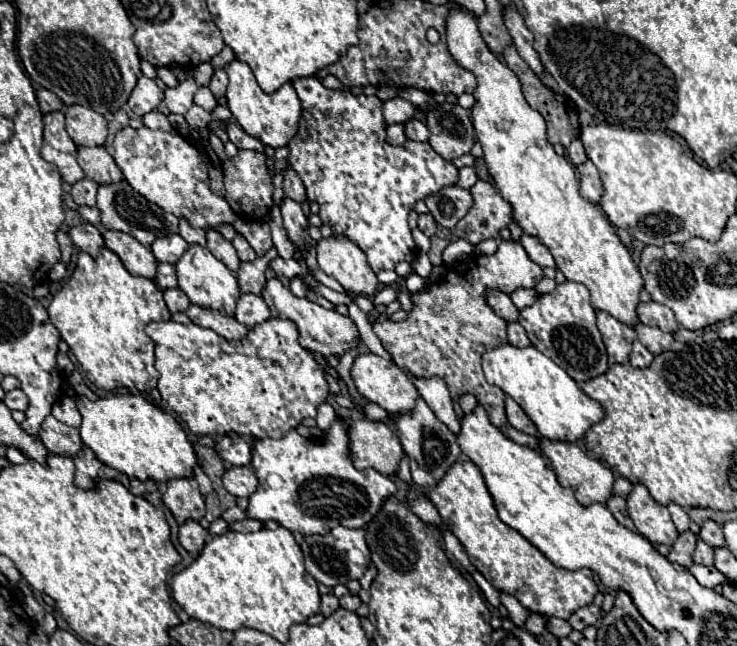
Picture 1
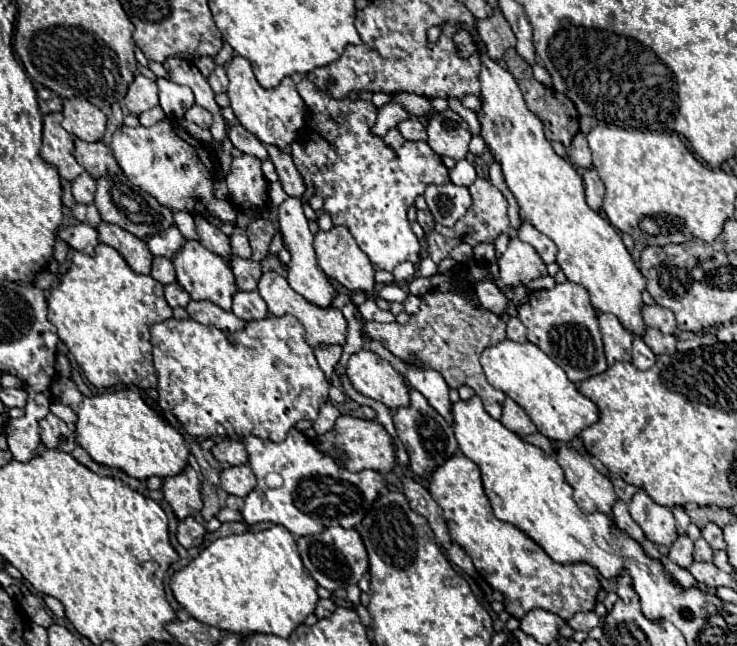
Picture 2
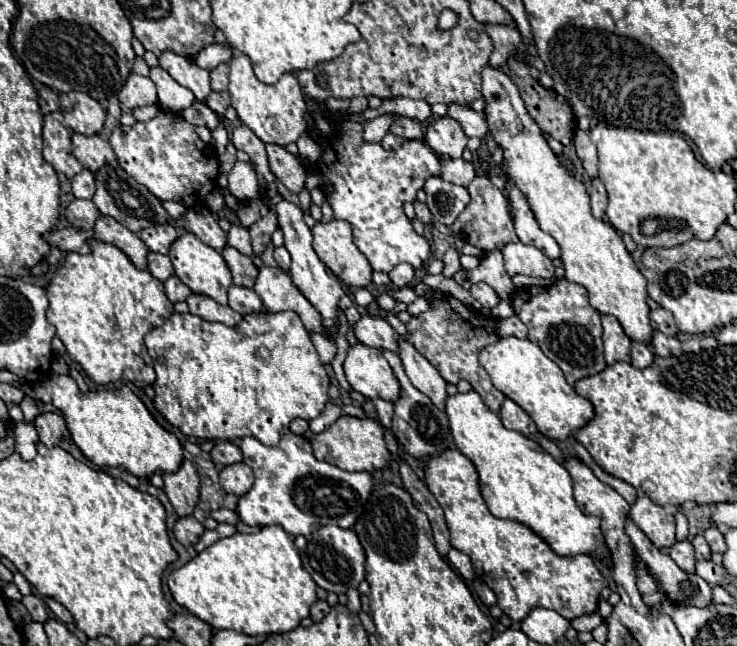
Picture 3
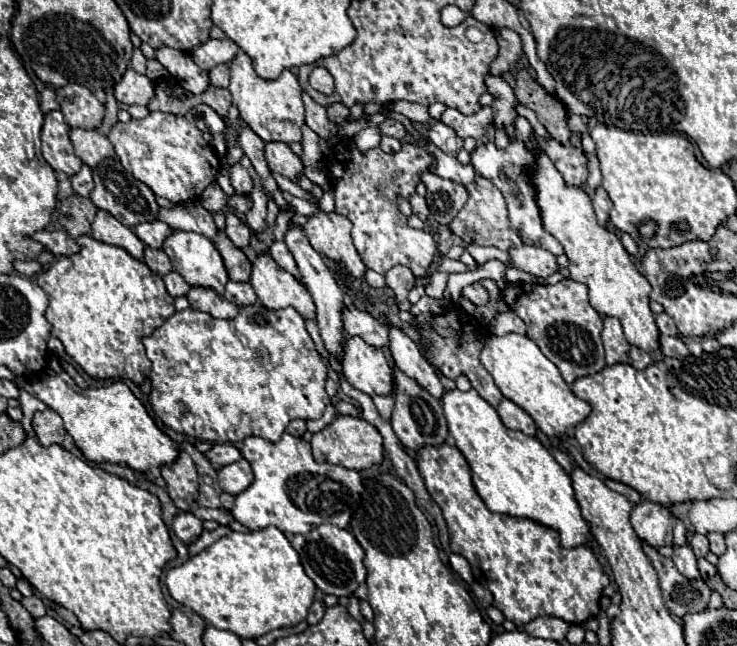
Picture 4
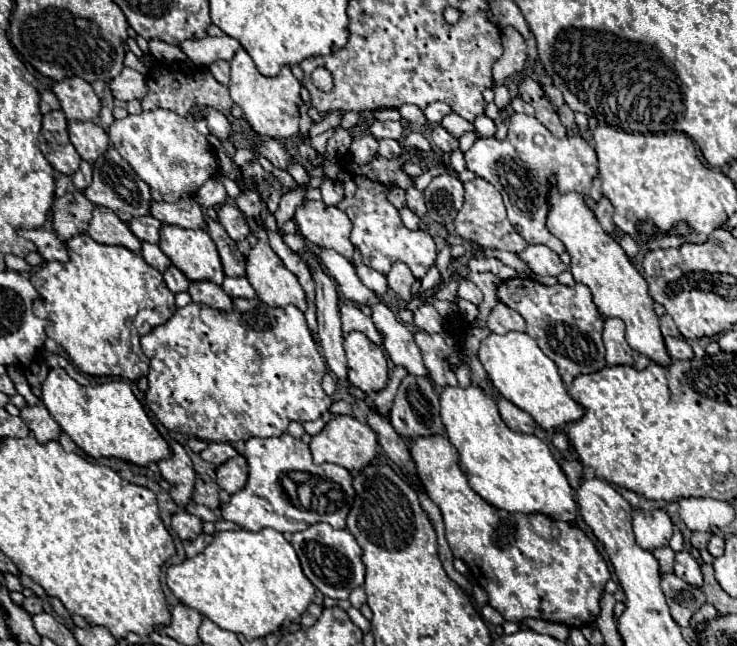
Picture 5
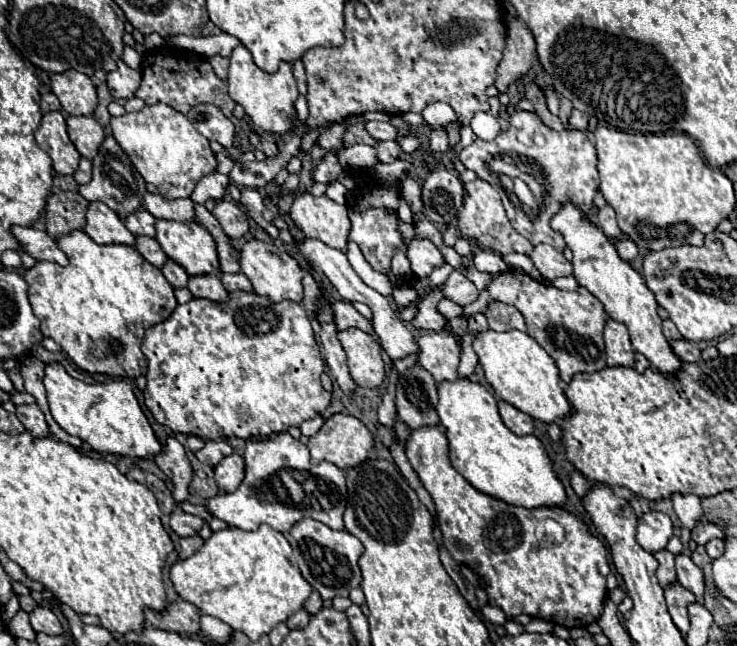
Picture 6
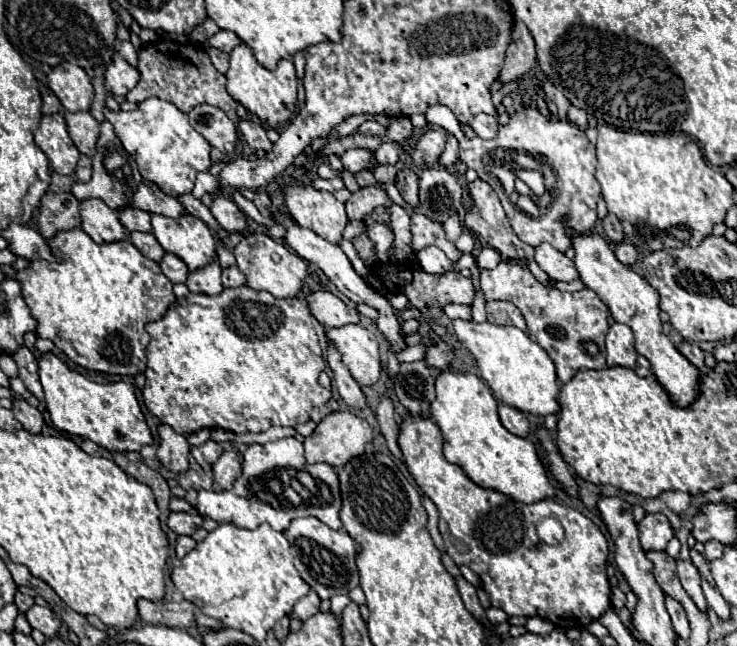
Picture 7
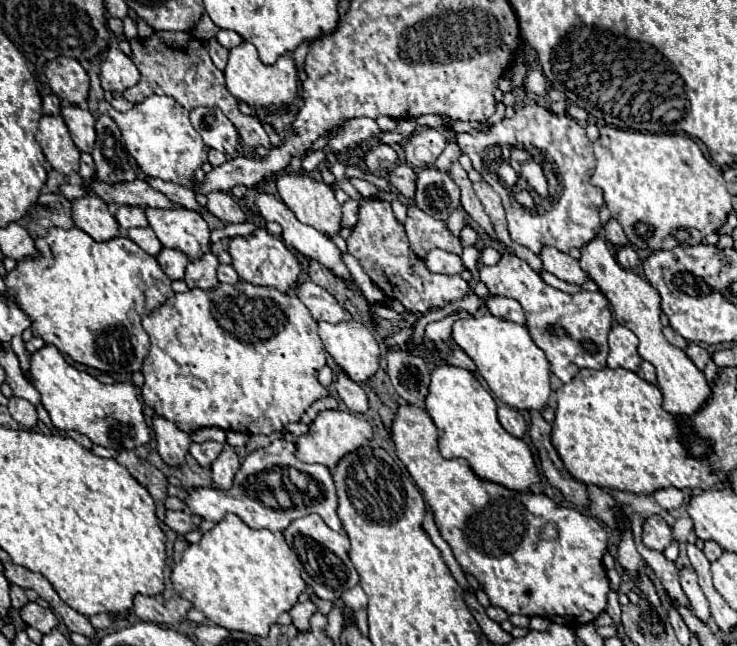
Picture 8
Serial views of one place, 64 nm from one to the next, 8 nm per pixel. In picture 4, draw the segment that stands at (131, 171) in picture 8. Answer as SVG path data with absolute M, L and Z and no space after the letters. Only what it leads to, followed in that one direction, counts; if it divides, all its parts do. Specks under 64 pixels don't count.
M104 158L94 170L94 190L90 192L90 200L96 208L110 212L116 220L120 220L124 226L134 228L138 222L150 222L158 220L158 204L154 192L140 180L136 180L118 158Z

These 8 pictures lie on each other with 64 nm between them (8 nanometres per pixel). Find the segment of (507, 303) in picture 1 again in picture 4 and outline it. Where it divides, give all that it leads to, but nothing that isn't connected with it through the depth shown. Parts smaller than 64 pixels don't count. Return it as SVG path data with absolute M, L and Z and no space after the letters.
M470 284L470 286L466 286L464 290L462 290L462 296L464 298L468 298L470 302L474 302L476 306L482 306L482 304L486 304L488 302L488 292L480 286L480 284Z

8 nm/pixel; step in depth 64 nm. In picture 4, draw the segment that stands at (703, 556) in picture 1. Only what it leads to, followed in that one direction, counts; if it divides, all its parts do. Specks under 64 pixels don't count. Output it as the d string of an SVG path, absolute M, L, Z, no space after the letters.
M702 534L692 536L692 540L690 540L690 548L694 550L696 556L704 556L704 554L708 552L708 538L702 536Z

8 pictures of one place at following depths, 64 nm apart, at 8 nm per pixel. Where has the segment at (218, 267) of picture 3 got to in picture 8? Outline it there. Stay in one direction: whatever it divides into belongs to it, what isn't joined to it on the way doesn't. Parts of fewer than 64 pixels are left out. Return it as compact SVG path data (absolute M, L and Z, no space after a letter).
M174 206L174 208L144 208L150 228L156 232L162 246L182 250L194 258L202 258L210 250L210 230L200 212Z

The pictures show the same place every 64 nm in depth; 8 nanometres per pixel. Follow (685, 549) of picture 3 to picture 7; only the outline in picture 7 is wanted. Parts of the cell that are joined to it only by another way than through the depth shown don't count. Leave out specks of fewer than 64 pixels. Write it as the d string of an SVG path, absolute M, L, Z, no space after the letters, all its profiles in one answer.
M676 560L676 564L678 564L678 578L682 582L682 588L694 600L698 610L706 612L708 604L706 604L706 598L704 598L702 588L700 588L700 574L698 574L696 566L692 562L684 562L684 560Z

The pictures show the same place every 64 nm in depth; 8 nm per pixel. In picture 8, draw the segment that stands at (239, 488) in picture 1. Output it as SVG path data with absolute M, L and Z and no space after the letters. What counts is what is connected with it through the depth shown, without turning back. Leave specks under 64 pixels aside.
M226 446L220 456L212 462L212 480L216 484L216 488L222 488L222 490L228 490L232 486L232 480L234 480L234 474L238 472L240 468L240 458L238 454Z

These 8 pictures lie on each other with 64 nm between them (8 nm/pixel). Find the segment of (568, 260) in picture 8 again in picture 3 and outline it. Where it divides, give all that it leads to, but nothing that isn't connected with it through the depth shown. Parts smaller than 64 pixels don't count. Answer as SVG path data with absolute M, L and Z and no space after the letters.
M508 244L504 250L504 264L510 276L526 274L526 276L540 276L540 278L554 278L554 264L552 260L538 250L536 246L528 244Z

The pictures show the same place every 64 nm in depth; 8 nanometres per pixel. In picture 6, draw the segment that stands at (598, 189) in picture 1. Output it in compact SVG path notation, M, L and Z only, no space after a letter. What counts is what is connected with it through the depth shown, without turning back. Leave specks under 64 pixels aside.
M604 206L598 212L598 224L600 224L600 228L604 230L604 234L608 238L620 238L622 236L622 230L618 228L618 222L616 222L616 214L610 206Z

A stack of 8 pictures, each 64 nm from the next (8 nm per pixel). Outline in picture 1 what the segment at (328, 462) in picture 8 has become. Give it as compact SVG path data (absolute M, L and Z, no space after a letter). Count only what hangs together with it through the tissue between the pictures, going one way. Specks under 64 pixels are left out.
M346 418L350 460L356 470L374 468L384 476L398 472L398 462L404 456L398 434L384 422L372 422L366 418Z

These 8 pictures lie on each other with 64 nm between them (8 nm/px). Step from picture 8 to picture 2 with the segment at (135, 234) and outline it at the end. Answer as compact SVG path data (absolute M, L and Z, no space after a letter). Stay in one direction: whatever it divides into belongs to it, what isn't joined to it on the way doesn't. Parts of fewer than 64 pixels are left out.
M154 256L150 276L152 276L154 280L158 280L160 284L170 284L170 282L174 282L174 280L176 280L176 272L174 272L172 260L162 258L162 256Z

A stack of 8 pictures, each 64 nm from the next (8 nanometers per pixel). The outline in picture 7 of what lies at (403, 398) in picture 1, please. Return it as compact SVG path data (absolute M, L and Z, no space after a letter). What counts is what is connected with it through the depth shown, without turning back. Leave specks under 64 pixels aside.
M360 324L326 328L326 338L342 354L344 366L360 386L370 386L380 378L380 354L376 336Z

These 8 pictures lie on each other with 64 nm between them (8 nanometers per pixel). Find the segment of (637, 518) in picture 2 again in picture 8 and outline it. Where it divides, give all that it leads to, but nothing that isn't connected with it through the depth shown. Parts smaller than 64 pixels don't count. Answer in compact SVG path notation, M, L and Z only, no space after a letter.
M650 516L642 524L642 542L646 548L662 552L672 542L672 530L662 516Z

